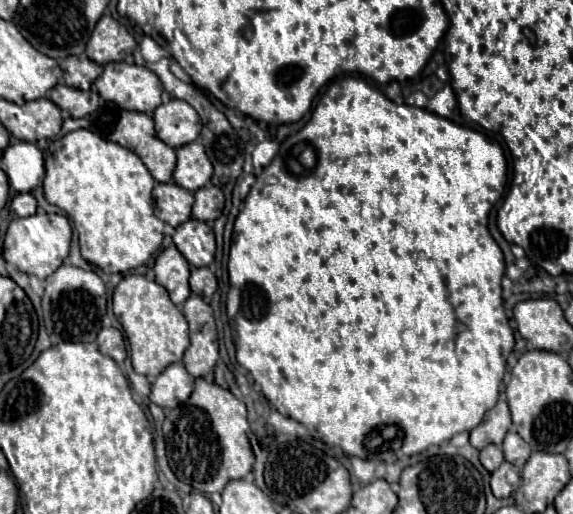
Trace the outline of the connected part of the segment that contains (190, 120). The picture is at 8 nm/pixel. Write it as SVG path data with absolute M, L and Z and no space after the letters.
M170 100L154 110L156 136L170 148L180 148L198 138L202 130L200 116L184 100Z

